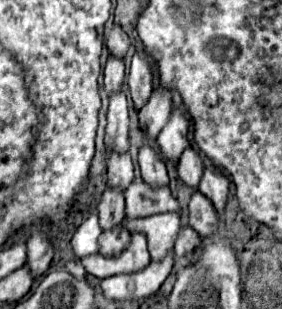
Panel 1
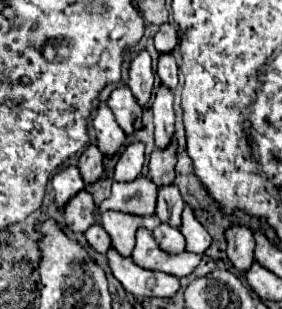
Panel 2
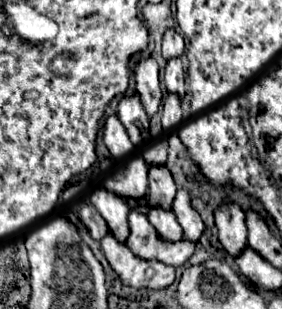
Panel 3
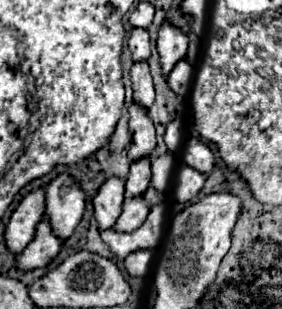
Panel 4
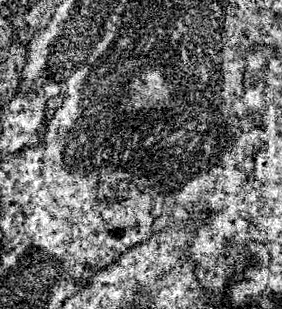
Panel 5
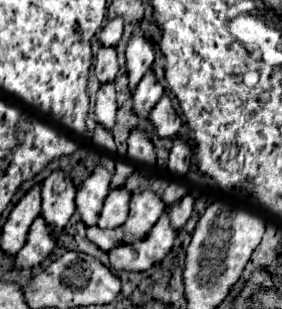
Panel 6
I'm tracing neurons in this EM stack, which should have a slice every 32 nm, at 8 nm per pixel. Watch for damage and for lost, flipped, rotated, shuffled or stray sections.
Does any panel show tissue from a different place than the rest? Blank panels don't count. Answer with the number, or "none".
5

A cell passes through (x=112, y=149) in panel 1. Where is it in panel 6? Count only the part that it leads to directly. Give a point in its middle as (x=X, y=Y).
(x=105, y=110)

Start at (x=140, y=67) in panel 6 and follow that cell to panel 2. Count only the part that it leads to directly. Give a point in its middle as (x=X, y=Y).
(x=141, y=80)

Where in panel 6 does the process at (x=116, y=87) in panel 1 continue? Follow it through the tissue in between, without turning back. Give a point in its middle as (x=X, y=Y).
(x=106, y=65)

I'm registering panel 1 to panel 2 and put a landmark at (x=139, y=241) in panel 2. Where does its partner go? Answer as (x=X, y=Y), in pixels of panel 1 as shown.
(x=142, y=241)

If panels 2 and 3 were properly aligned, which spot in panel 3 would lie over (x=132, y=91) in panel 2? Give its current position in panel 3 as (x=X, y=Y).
(x=141, y=106)

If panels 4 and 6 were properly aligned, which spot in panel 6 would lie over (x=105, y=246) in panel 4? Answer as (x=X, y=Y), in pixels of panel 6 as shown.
(x=90, y=246)

